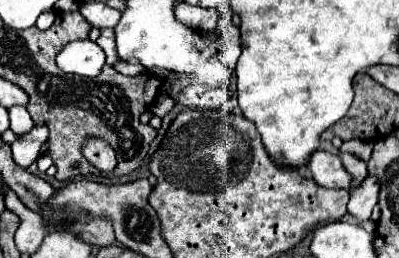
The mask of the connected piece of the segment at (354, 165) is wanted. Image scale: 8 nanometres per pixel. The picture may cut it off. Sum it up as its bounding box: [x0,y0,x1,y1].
[339,154,369,188]

